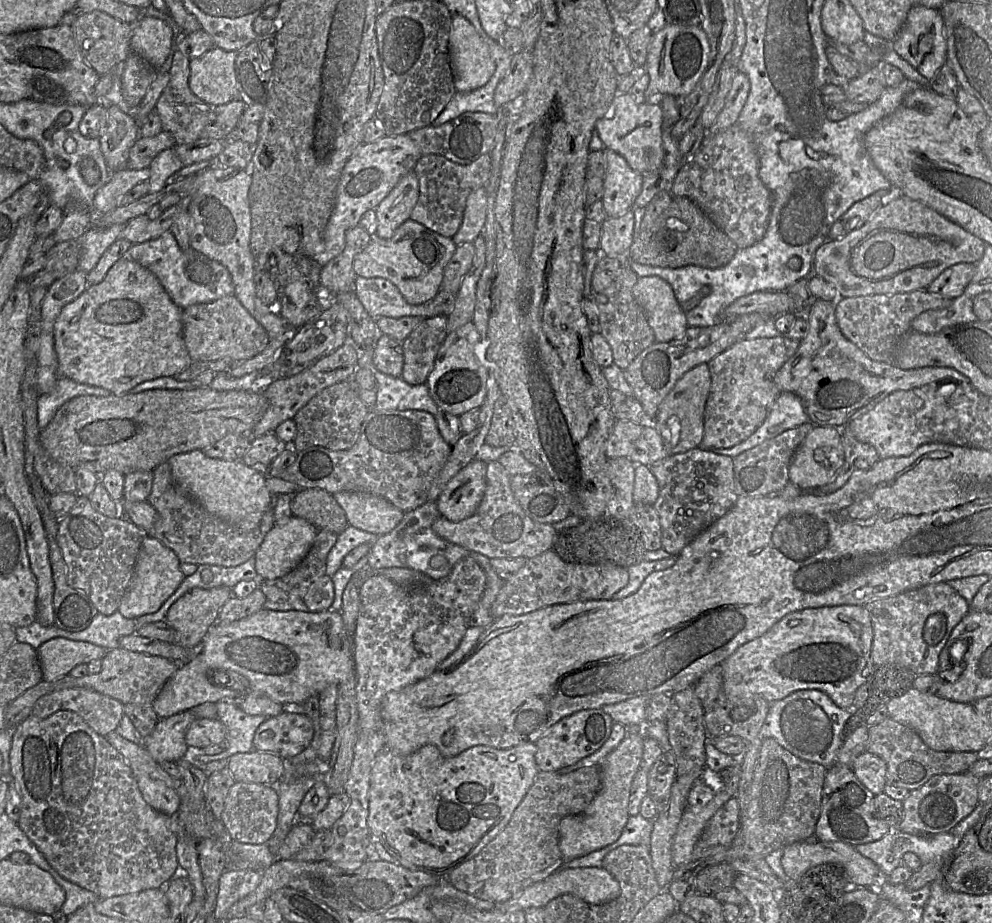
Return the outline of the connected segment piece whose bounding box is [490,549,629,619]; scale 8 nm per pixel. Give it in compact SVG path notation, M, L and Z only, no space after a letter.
M555 550L527 560L524 566L504 583L491 605L494 619L504 615L522 615L545 606L584 600L611 599L627 585L627 567L614 563L582 564L563 560Z

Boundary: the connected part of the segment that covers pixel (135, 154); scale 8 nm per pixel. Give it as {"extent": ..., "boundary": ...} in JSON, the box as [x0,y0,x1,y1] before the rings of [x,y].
{"extent":[127,131,176,170],"boundary":[[[167,131],[153,137],[140,136],[129,151],[127,167],[134,170],[149,168],[160,152],[176,146],[175,137]]]}

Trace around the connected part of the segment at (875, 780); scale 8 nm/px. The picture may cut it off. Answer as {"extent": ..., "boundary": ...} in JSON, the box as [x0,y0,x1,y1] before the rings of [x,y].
{"extent":[852,750,888,795],"boundary":[[[866,750],[855,758],[852,770],[874,795],[884,792],[888,784],[887,768],[880,757]]]}

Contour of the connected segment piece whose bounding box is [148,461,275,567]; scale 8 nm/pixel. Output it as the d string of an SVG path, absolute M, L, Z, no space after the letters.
M168 461L154 469L152 491L148 501L157 511L157 519L149 535L172 549L181 563L225 567L243 564L251 557L255 557L266 534L275 525L273 508L263 515L258 527L248 532L238 530L212 515L175 486Z

